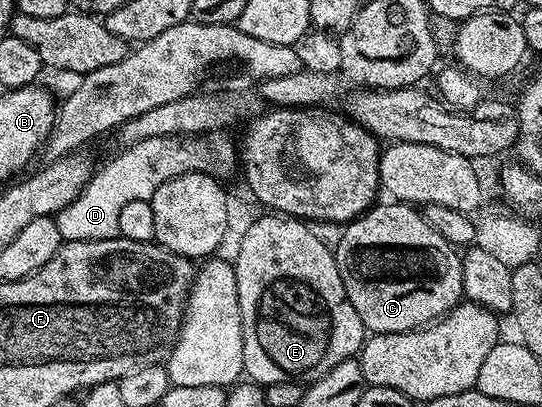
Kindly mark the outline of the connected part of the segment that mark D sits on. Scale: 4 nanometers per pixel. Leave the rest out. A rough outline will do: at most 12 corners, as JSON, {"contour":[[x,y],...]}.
{"contour":[[199,136],[121,148],[57,213],[64,241],[120,236],[125,203],[178,175],[238,169]]}

